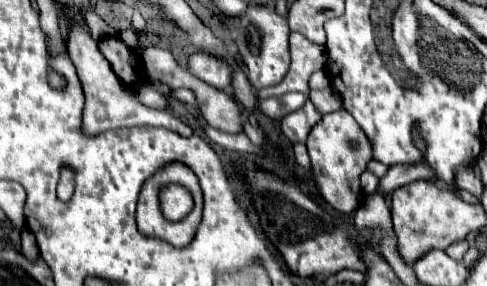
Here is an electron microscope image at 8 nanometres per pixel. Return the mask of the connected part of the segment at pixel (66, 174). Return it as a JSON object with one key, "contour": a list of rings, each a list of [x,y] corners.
{"contour":[[[63,167],[61,169],[61,179],[59,179],[56,188],[57,197],[63,202],[69,201],[73,191],[75,191],[75,171],[71,171],[69,167]]]}

